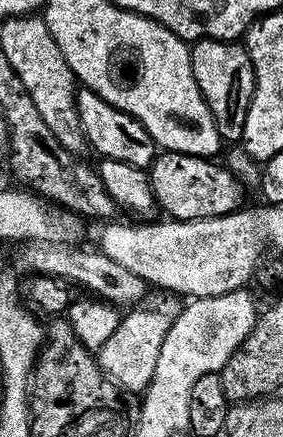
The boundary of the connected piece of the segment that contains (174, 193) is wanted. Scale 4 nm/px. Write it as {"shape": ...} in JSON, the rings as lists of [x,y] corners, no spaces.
{"shape":[[[173,150],[157,153],[148,170],[148,180],[152,185],[157,207],[161,211],[165,210],[169,219],[177,222],[213,218],[241,209],[243,202],[240,201],[246,193],[245,187],[236,181],[231,170],[218,163],[216,160],[195,158]]]}

